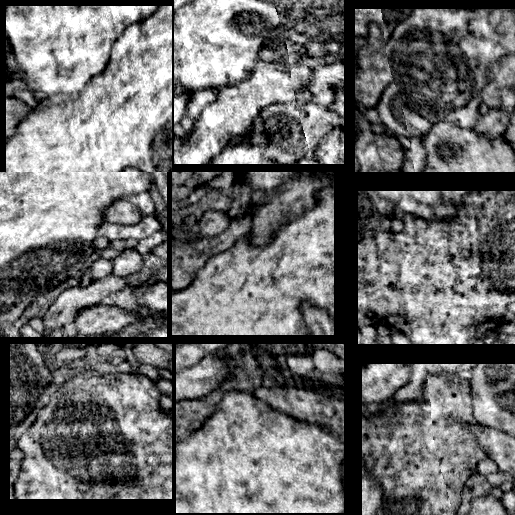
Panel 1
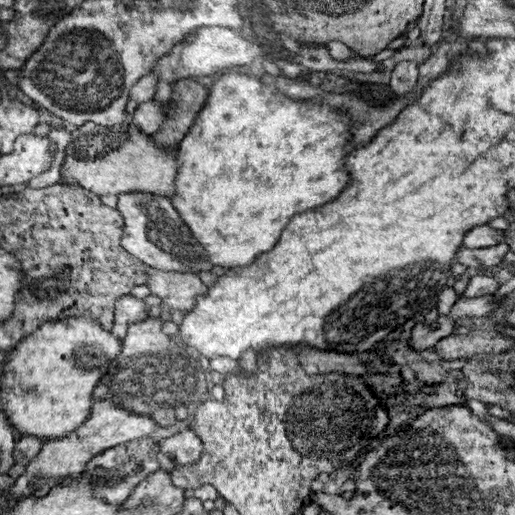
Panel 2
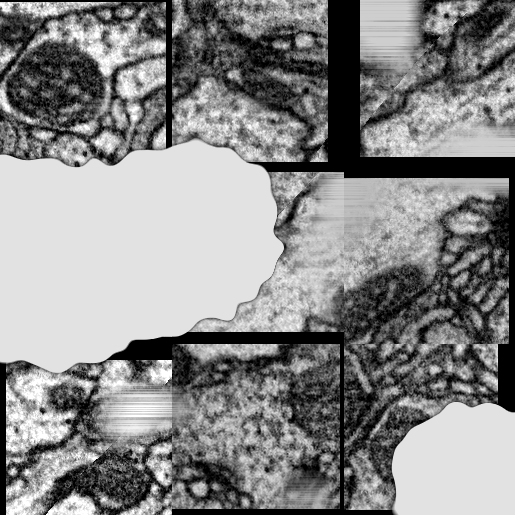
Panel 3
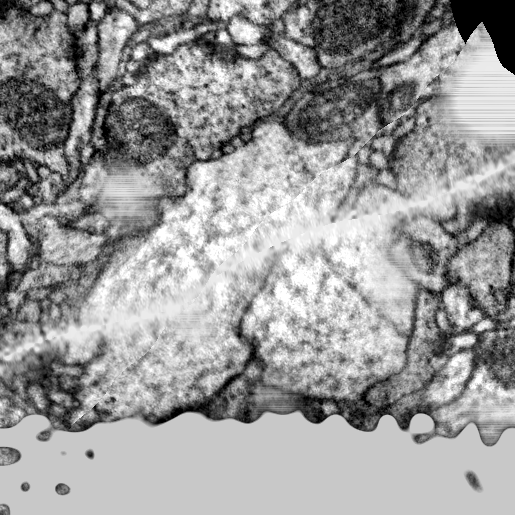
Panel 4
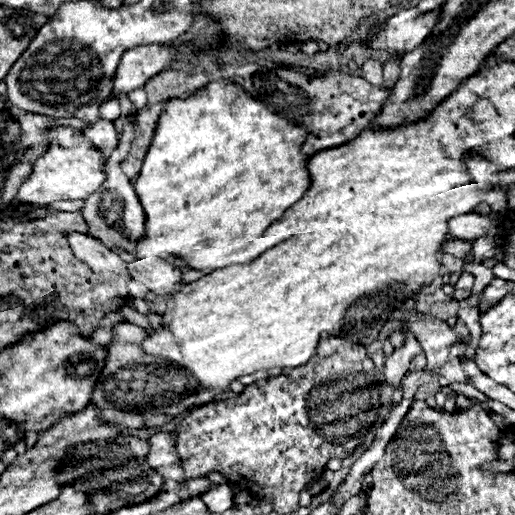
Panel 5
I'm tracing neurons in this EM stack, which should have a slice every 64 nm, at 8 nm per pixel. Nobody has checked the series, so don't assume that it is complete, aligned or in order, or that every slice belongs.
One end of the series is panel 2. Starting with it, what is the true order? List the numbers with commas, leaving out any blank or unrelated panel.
2, 1, 3, 5, 4

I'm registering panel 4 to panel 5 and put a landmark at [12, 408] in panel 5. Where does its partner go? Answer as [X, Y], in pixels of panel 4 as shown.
[446, 43]

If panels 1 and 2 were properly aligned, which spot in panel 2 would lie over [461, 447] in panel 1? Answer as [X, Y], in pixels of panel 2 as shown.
[107, 271]

